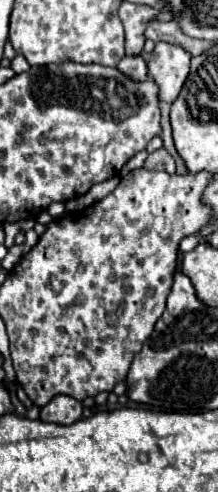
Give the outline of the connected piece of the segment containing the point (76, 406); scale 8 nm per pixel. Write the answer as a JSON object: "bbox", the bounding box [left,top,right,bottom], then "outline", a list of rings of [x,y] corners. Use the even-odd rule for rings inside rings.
{"bbox":[40,395,82,425],"outline":[[[58,395],[40,409],[40,419],[56,425],[72,425],[82,417],[82,405],[74,397]]]}

